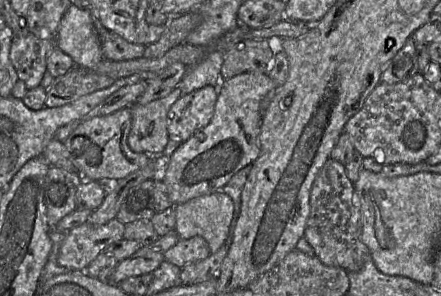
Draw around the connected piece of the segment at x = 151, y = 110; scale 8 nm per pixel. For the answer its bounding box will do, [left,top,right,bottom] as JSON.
[127,86,182,157]

